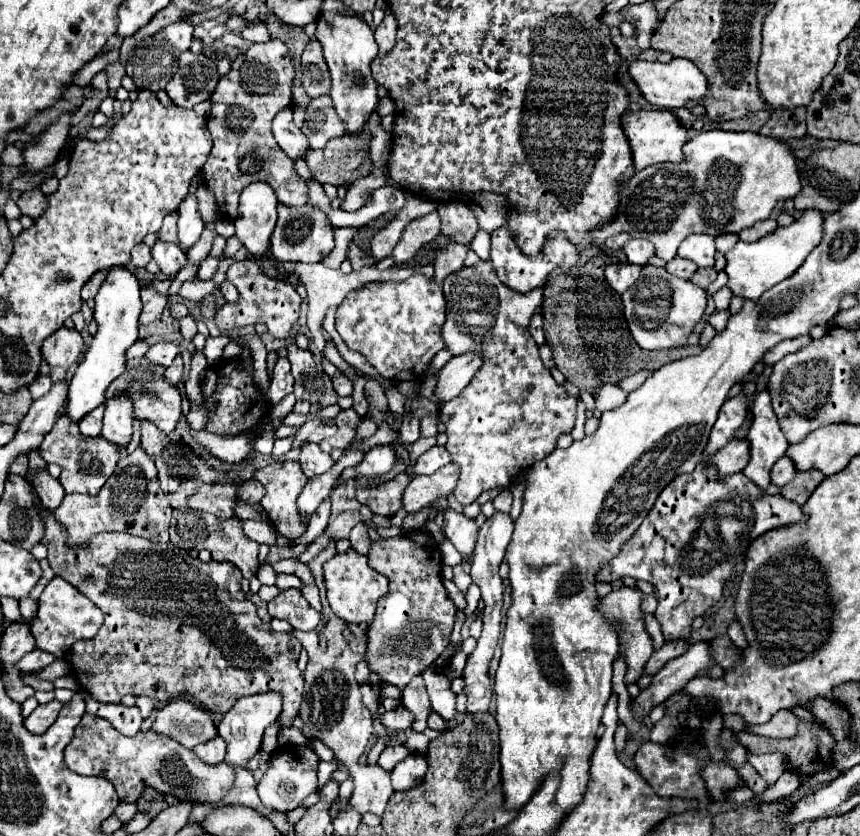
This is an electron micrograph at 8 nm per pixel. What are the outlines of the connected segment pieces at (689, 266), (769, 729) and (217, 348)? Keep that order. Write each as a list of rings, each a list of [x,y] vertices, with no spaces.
[[[676,256],[674,260],[670,260],[666,266],[664,266],[672,276],[676,276],[676,278],[684,278],[684,280],[690,280],[692,278],[692,274],[696,272],[696,264],[694,262],[688,262],[688,260],[684,260],[684,258],[680,258],[680,256]]]
[[[780,710],[776,716],[762,726],[744,726],[744,732],[768,736],[768,738],[794,738],[798,732],[798,718],[790,710]]]
[[[218,336],[218,338],[208,338],[206,340],[206,346],[204,346],[204,356],[208,358],[208,360],[214,360],[214,358],[220,358],[222,356],[222,350],[224,350],[224,346],[228,344],[230,340],[226,338],[226,336]]]

